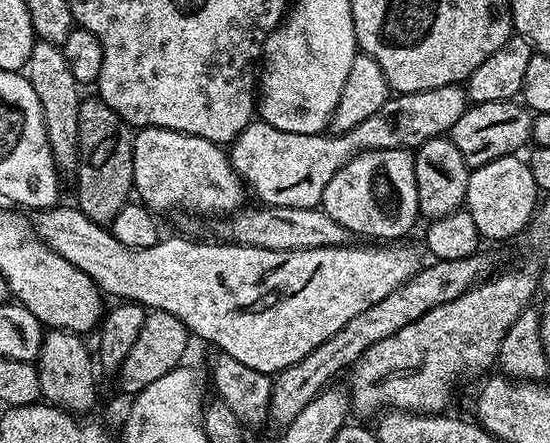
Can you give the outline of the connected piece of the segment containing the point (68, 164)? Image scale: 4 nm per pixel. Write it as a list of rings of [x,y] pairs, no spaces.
[[[36,39],[33,54],[29,54],[25,75],[33,90],[37,90],[37,102],[41,102],[41,110],[45,118],[45,134],[49,138],[53,162],[60,173],[73,174],[79,165],[81,85],[73,78],[73,70],[69,70],[69,62],[65,62],[62,47]]]

